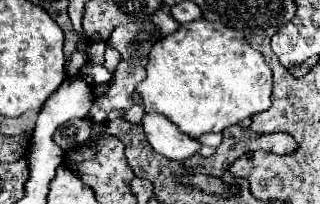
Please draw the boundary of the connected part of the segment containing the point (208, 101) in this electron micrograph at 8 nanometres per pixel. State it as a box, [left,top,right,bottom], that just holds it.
[136,18,272,138]

